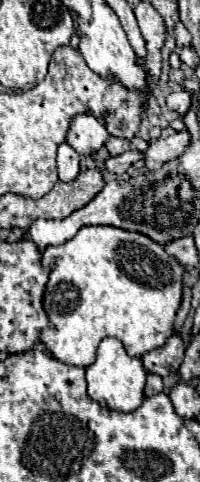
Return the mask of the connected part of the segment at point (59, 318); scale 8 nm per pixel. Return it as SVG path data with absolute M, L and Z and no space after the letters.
M82 227L78 235L58 247L48 247L42 261L54 263L50 273L44 309L54 329L46 329L40 337L44 347L66 365L88 367L96 357L96 347L104 337L116 337L132 357L160 349L172 337L172 323L182 301L182 265L172 259L160 243L150 237L118 227Z

